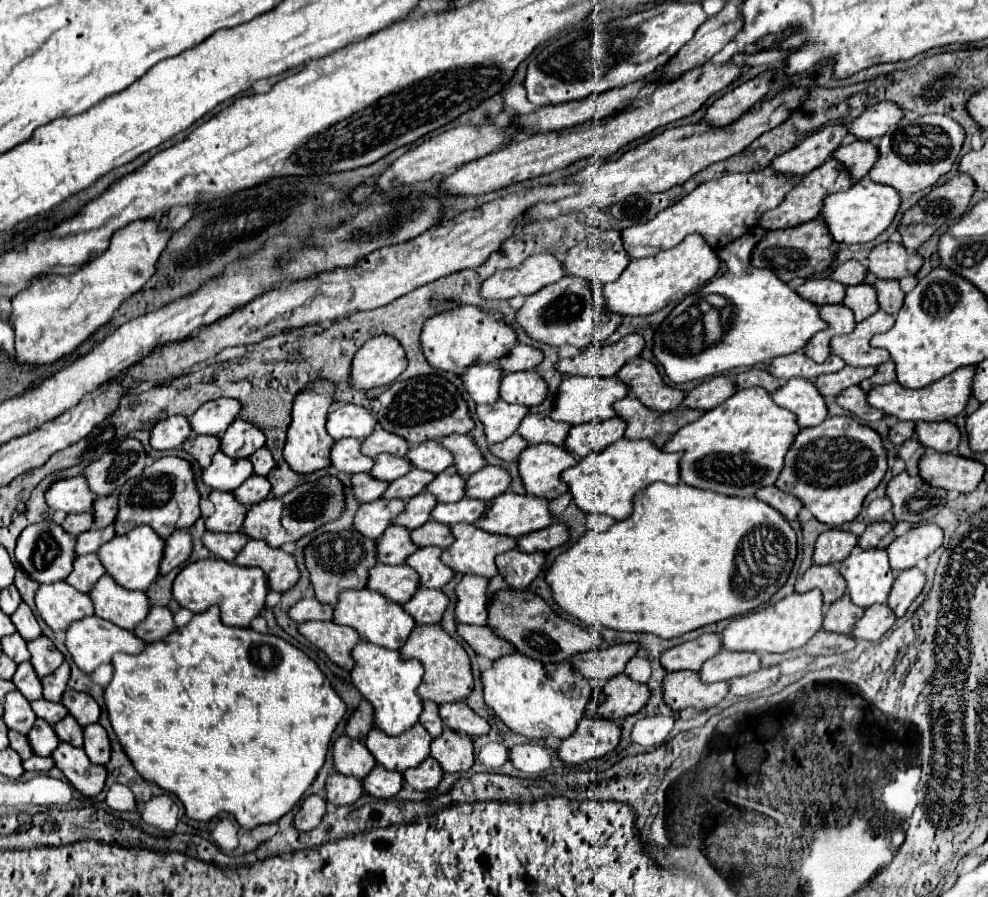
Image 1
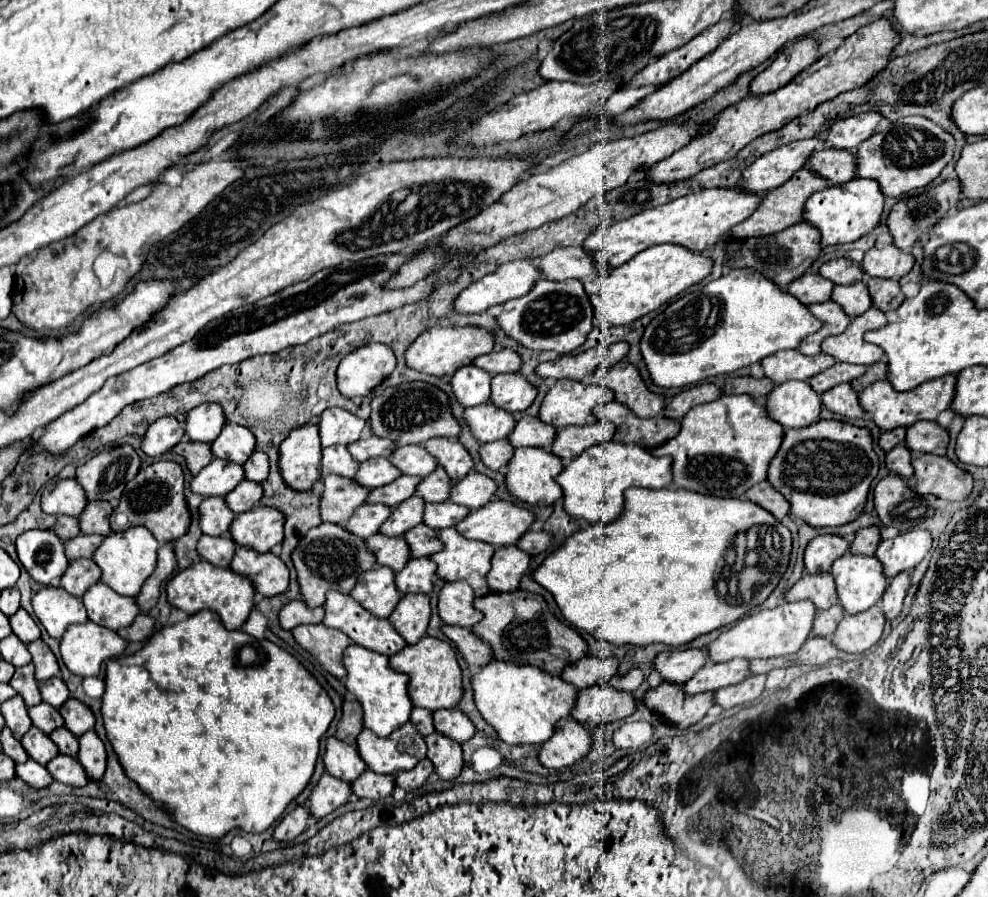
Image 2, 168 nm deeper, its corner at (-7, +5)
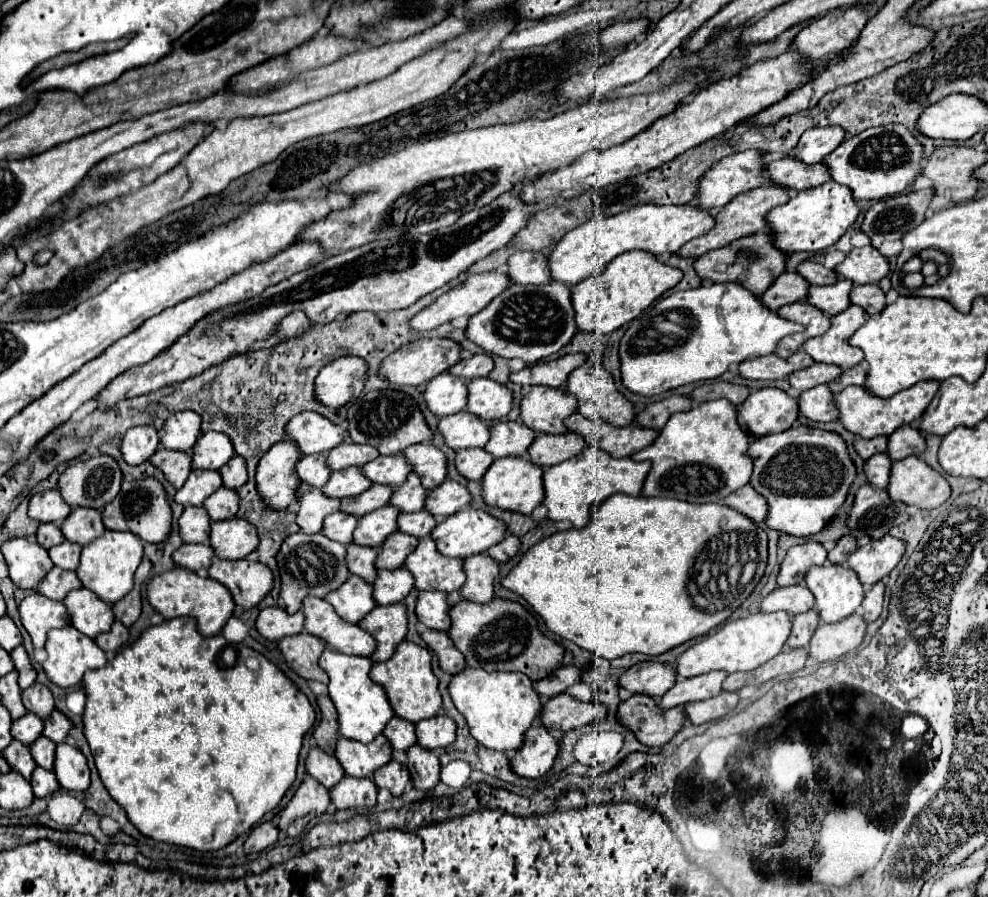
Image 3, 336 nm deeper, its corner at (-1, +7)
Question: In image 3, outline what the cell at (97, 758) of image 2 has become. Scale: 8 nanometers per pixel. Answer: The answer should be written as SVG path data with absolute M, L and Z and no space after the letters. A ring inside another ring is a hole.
M64 742L56 746L54 774L60 788L66 788L66 790L84 792L90 786L90 770L88 770L86 758L78 748L72 748Z

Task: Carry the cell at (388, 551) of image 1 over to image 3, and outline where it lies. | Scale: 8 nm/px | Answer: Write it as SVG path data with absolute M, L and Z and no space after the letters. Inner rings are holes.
M354 544L348 546L348 552L346 552L346 566L348 566L348 572L366 580L368 584L374 582L374 576L376 576L376 570L374 570L374 556L376 556L376 550L372 548L358 548Z

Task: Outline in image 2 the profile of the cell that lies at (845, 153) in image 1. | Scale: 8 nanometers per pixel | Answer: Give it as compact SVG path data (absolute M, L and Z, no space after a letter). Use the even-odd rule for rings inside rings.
M836 148L818 150L810 158L810 166L816 174L828 178L832 184L844 184L852 180L858 172L854 150L836 150Z

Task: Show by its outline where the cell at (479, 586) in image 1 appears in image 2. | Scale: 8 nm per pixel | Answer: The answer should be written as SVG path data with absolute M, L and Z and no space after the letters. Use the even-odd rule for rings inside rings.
M466 580L446 582L438 600L438 614L444 624L456 624L464 628L478 624L484 614L474 608L474 598L474 590Z

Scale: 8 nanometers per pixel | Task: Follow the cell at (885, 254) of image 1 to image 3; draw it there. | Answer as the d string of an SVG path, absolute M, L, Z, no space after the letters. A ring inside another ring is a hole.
M872 246L852 248L834 270L854 284L878 284L888 274L888 260Z

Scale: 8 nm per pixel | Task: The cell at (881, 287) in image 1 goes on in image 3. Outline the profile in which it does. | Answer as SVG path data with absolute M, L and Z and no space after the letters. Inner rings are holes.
M864 284L864 286L854 286L850 292L850 302L858 304L864 308L868 316L880 314L886 306L884 302L884 292L878 288L878 284Z

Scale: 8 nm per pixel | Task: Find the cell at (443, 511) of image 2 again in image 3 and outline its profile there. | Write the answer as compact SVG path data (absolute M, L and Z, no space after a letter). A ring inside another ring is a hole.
M416 512L410 516L398 516L398 530L416 538L426 538L432 528L434 528L436 520L432 516L426 516L426 512Z

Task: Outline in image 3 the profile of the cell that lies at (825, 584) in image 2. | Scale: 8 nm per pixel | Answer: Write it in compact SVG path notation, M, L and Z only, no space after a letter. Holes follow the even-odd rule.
M800 584L790 588L776 588L760 602L760 612L766 614L782 610L796 616L800 612L808 612L810 608L814 608L814 596L810 596L810 592L806 592L806 588Z

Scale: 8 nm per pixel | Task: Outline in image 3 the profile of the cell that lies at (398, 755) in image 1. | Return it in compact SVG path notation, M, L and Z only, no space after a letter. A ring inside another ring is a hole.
M382 734L376 736L370 744L358 744L356 740L338 738L334 758L340 762L346 776L370 778L376 768L392 760L392 748L390 744L386 744L386 738Z

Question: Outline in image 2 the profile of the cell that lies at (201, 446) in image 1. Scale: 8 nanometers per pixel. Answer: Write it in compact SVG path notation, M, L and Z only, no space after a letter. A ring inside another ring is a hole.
M184 438L180 444L174 446L174 452L182 454L188 462L188 468L190 472L196 476L204 466L210 464L210 460L214 458L212 450L210 450L210 444L204 444L204 442L192 442L188 438Z

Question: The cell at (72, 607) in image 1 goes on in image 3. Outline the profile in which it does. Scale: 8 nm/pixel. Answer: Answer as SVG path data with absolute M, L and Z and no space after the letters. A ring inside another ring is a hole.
M32 592L18 604L20 622L28 630L34 650L42 648L46 642L46 632L52 628L64 628L68 624L66 606L56 600L46 600L46 596L38 596Z

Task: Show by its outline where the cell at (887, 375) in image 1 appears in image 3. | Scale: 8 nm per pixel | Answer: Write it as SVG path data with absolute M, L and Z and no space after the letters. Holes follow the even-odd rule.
M854 366L854 368L850 368L850 370L844 370L836 380L832 380L832 382L828 384L828 388L830 388L830 392L838 394L838 392L842 392L846 386L862 386L862 380L866 380L866 370L864 370L864 366Z

